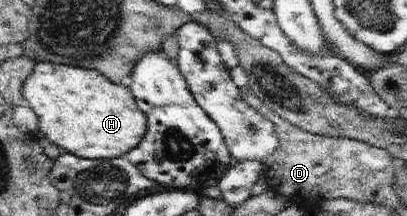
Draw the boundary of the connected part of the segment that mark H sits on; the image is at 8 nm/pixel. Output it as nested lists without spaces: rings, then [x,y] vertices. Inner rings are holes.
[[[37,63],[35,75],[31,73],[23,85],[23,95],[29,101],[31,109],[39,117],[39,129],[47,135],[49,141],[75,153],[84,159],[113,159],[125,157],[127,149],[137,147],[147,132],[148,119],[145,113],[135,105],[131,91],[123,85],[111,83],[107,77],[93,69],[79,69],[71,65],[53,65]]]

